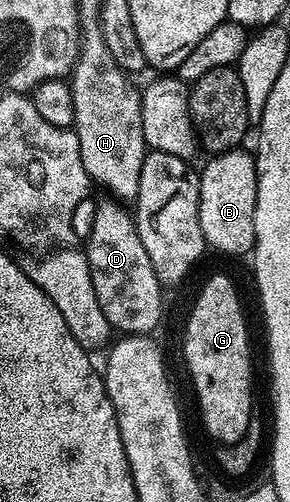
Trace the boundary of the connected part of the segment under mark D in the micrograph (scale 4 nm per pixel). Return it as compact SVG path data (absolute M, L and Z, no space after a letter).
M111 202L108 208L99 208L91 220L91 241L85 247L85 255L91 264L93 288L97 302L109 318L112 329L121 334L146 336L154 333L154 328L163 320L164 285L149 262L145 245L135 232L132 215Z

